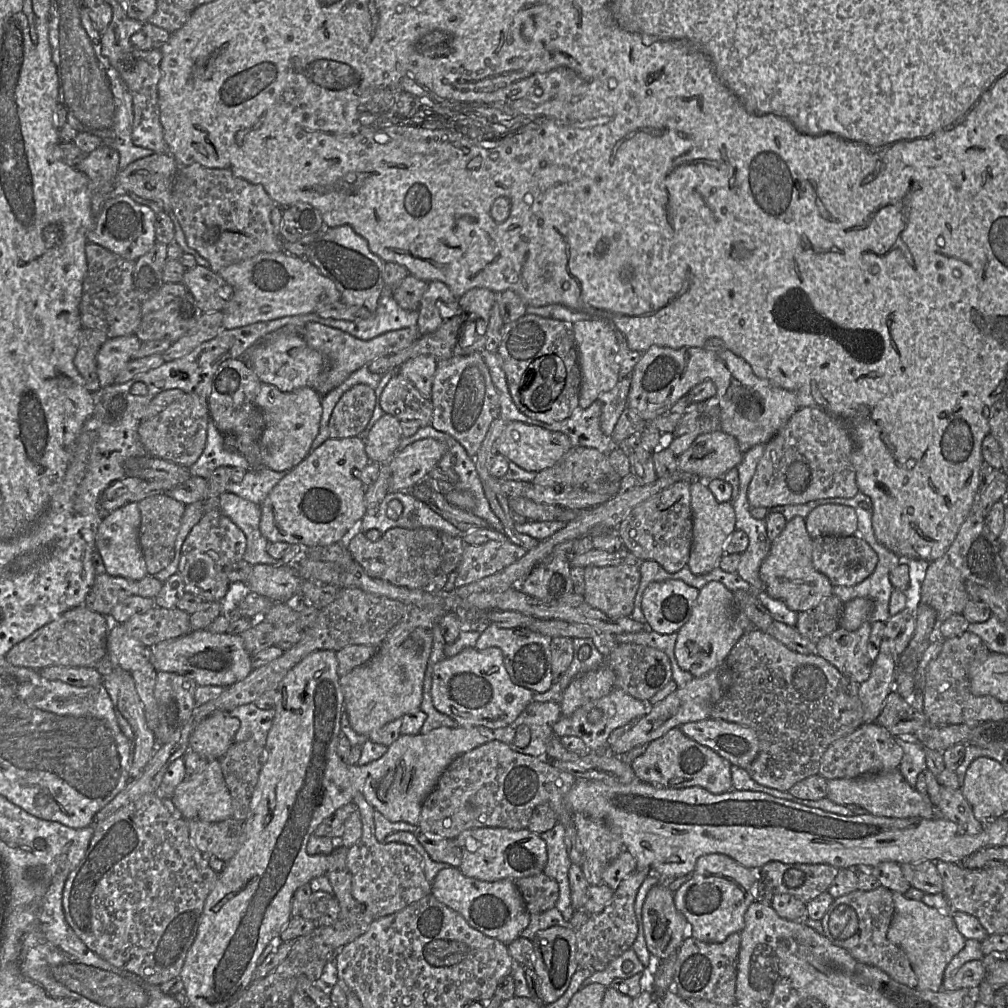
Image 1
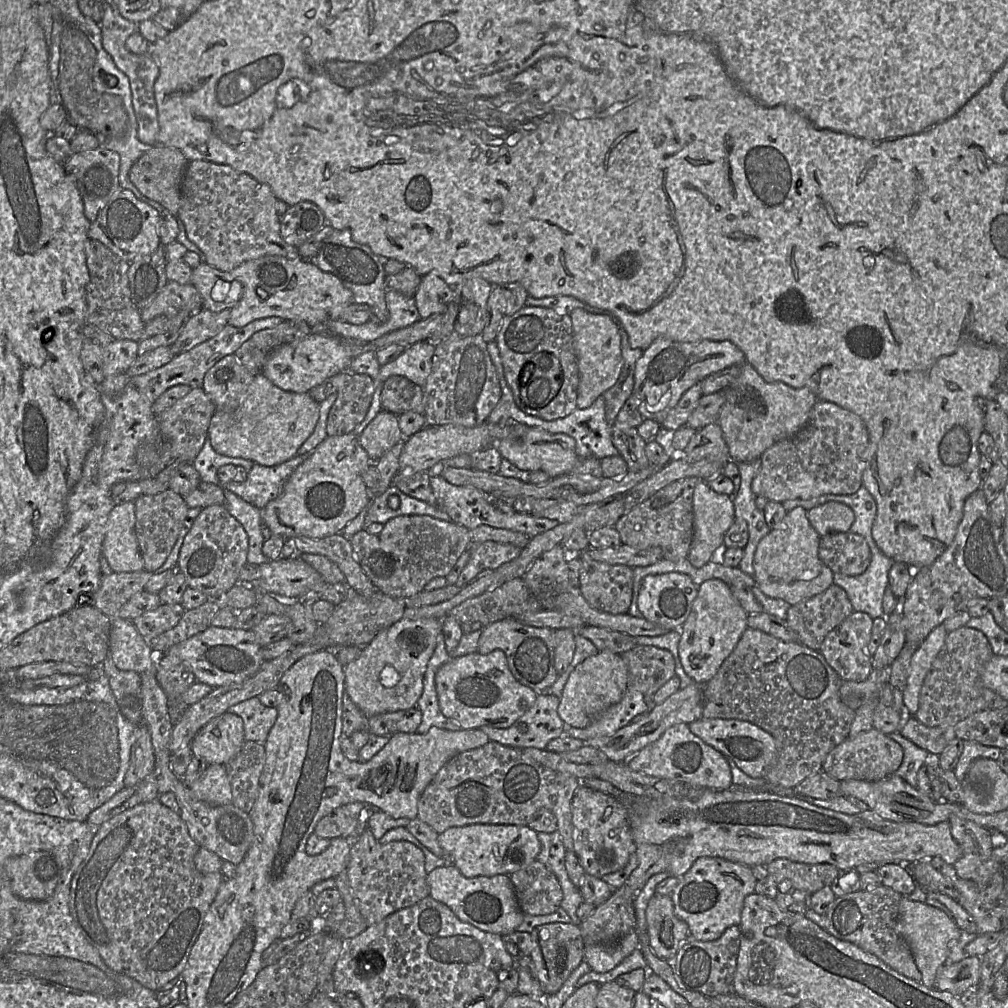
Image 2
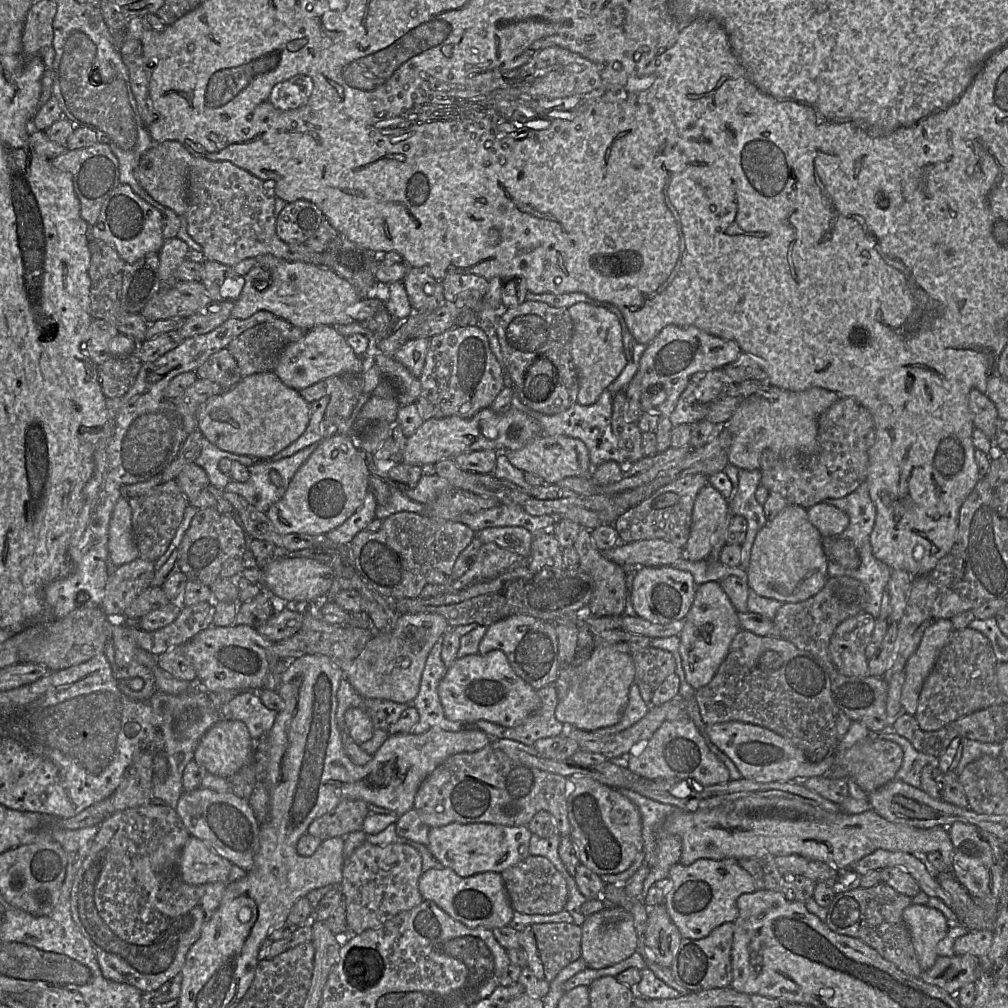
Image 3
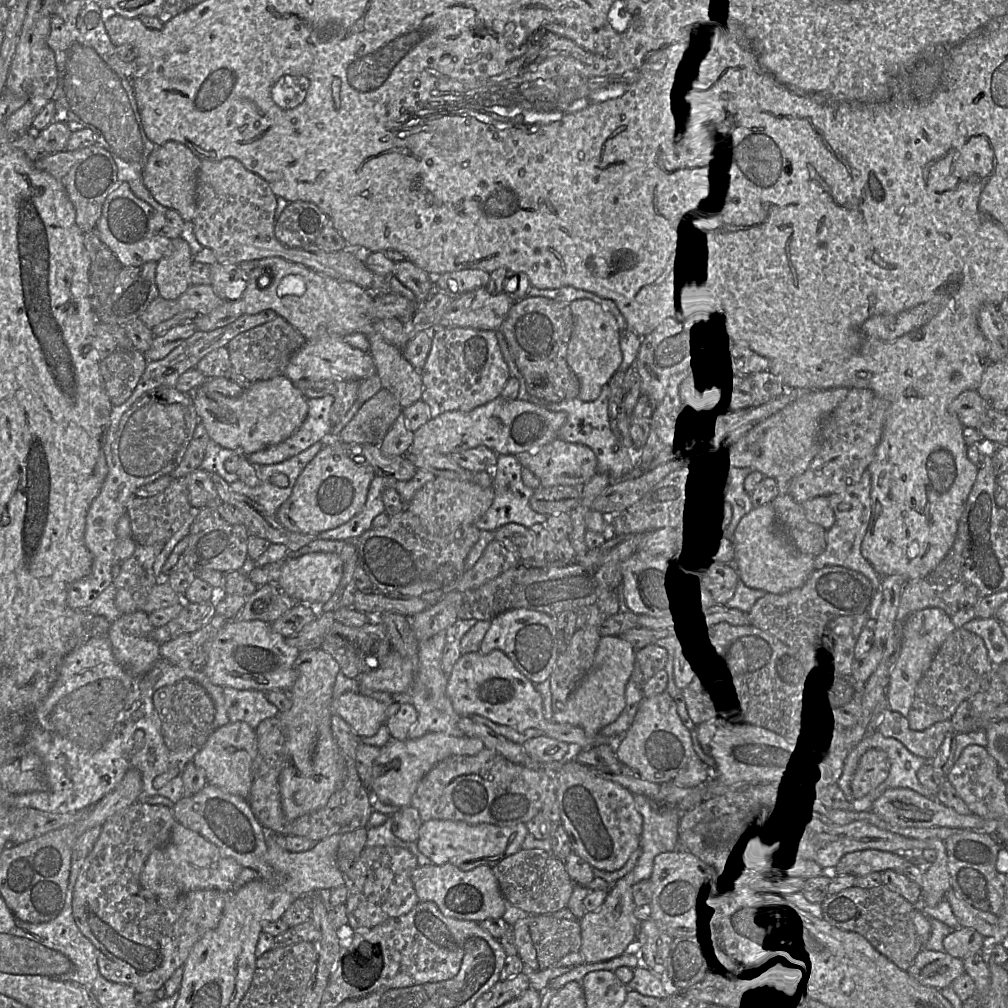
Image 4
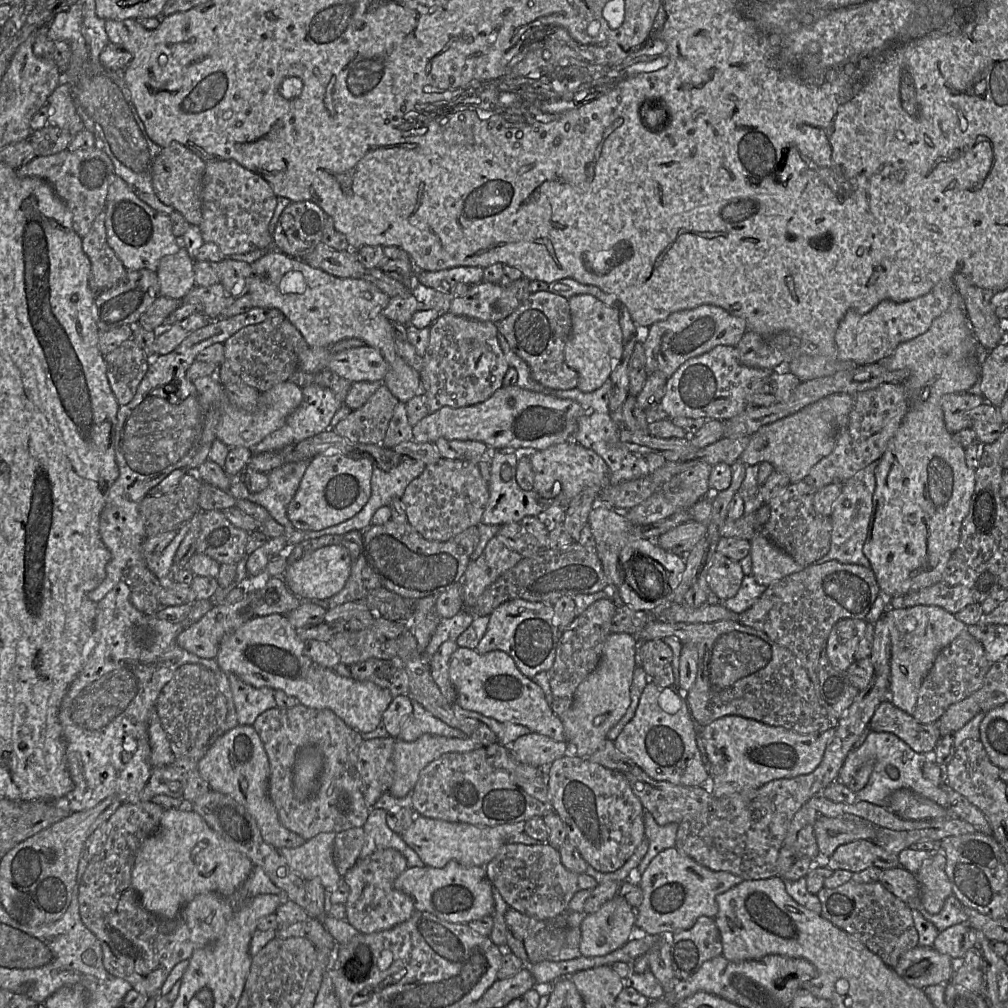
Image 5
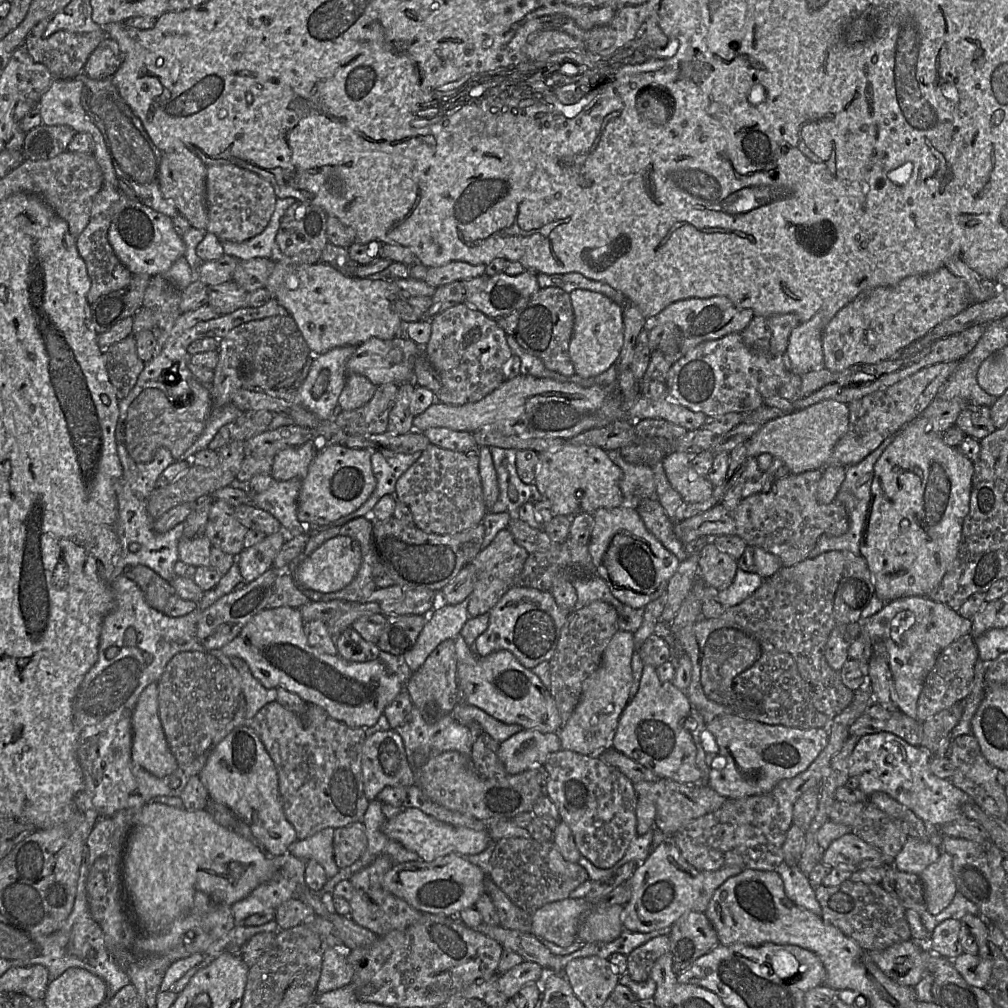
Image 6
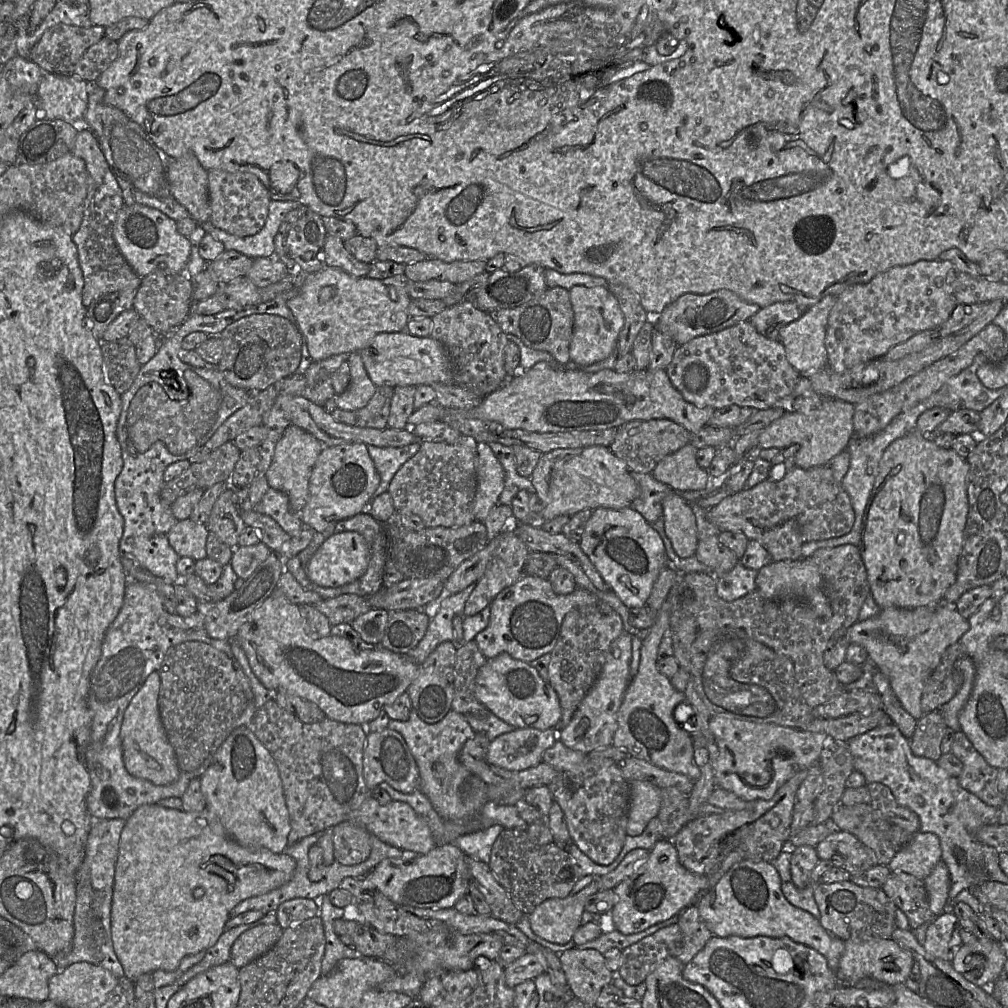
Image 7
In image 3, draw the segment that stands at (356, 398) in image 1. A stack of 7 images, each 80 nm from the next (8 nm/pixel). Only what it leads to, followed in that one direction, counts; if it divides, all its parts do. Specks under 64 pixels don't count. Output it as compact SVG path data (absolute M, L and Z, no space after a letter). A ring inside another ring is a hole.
M343 374L319 381L299 391L310 404L329 396L323 421L323 438L338 434L340 426L351 416L357 402L363 395L363 374Z

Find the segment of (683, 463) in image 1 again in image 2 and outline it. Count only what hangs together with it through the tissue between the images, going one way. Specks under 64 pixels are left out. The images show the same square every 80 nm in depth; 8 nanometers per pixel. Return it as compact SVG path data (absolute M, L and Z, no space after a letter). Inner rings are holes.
M718 423L698 429L679 456L687 462L707 458L726 465L730 461L728 446Z

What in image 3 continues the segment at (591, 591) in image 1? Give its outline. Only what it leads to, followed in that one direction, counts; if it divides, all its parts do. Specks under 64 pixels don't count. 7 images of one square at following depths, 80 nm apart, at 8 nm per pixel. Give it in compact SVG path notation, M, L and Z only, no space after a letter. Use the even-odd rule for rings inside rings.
M582 527L573 546L579 556L579 568L590 575L594 582L594 591L588 605L591 615L622 616L624 615L626 601L626 573L621 565L607 559L604 553L597 550L590 537L590 530Z

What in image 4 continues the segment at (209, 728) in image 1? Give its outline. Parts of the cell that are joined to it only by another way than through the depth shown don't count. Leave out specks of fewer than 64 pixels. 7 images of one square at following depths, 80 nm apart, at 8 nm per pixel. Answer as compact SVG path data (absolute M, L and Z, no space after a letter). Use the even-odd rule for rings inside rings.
M229 722L213 730L194 755L193 763L203 770L207 783L247 799L252 784L252 765L256 755L257 739L254 729L245 722Z

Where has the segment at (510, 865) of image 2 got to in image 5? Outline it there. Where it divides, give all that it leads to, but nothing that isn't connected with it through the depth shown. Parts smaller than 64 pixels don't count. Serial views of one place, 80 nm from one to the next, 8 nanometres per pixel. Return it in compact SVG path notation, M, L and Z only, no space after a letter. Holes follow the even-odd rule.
M416 815L409 828L401 834L401 838L427 866L441 868L450 861L456 861L467 867L484 867L508 842L509 837L524 832L524 829L525 821L496 826L477 826Z

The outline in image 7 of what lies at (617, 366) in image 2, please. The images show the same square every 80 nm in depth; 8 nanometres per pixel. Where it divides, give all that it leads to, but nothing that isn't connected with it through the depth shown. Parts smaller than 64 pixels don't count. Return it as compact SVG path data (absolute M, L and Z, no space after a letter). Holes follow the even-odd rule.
M573 286L569 291L574 314L573 335L569 347L570 361L586 367L608 358L616 349L624 317L615 296L605 287Z

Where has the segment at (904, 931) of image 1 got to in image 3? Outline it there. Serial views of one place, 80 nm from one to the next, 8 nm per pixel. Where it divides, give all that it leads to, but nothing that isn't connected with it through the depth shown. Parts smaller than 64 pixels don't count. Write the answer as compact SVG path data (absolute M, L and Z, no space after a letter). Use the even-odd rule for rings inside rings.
M911 904L902 912L922 971L930 969L938 957L937 945L946 937L948 920L942 912L926 905Z

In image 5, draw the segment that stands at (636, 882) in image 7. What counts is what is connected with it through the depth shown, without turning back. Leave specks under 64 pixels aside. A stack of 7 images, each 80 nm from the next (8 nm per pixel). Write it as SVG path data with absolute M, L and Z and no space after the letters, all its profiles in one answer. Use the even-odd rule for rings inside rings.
M676 847L658 853L641 876L642 903L635 908L636 933L669 937L690 929L700 916L715 918L716 897L744 881L726 871L712 871L684 855Z

